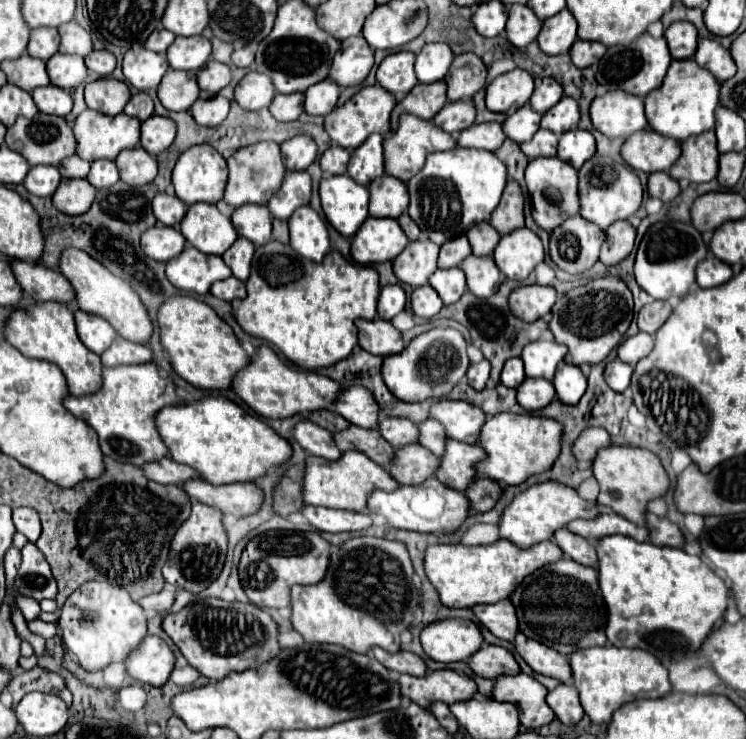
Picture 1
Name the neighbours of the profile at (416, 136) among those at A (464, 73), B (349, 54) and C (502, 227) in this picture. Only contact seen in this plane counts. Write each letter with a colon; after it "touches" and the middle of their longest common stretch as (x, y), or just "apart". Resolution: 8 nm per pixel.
A: apart
B: apart
C: apart

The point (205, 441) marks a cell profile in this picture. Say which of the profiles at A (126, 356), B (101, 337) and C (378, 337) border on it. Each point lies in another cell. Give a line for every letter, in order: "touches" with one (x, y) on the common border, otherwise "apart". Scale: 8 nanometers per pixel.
A: apart
B: apart
C: apart

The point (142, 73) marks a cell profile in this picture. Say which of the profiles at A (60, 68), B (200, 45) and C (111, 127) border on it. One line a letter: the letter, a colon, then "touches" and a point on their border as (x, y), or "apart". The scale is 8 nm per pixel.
A: apart
B: touches (167, 59)
C: apart

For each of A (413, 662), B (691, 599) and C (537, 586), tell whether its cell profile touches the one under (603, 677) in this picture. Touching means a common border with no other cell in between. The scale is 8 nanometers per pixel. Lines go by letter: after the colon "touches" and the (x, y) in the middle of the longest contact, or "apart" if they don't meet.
A: apart
B: touches (638, 647)
C: touches (587, 647)

